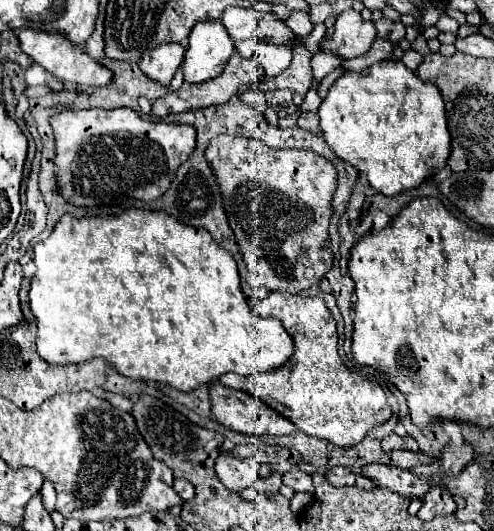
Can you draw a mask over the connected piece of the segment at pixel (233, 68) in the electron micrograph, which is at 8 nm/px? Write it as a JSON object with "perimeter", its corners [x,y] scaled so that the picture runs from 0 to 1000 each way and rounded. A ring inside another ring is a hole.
{"perimeter":[[[470,102],[466,117],[457,121],[453,136],[441,147],[429,147],[409,158],[368,158],[368,166],[356,177],[340,173],[336,181],[312,188],[308,192],[308,218],[332,222],[340,215],[360,215],[360,211],[377,211],[377,207],[405,207],[405,203],[433,200],[433,196],[457,196],[482,169],[490,173],[498,162],[502,166],[518,162],[530,147],[534,147],[534,128],[518,109],[490,109],[486,102]]]}

